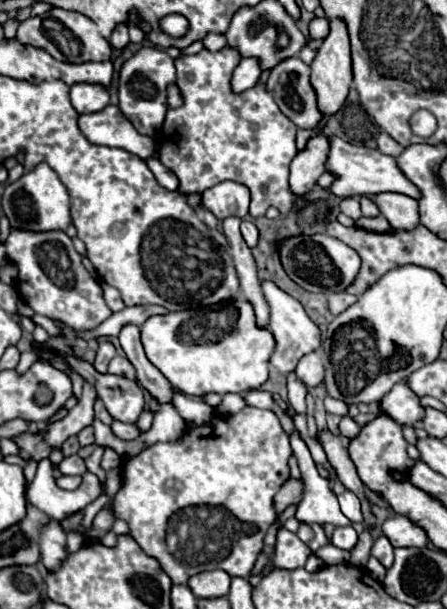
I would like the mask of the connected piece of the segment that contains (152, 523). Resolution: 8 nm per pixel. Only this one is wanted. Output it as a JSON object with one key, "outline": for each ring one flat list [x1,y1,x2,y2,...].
{"outline":[[245,406,227,418,213,418,209,424,187,428,177,442,159,442,145,448,135,458,123,462,123,484,113,496,115,516,131,528,133,540,153,556,173,584,187,584,189,572,167,550,165,532,173,512,185,506,225,506,239,522,247,524,245,534,235,544,227,560,207,562,207,570,225,570,229,576,247,578,269,526,275,522,273,496,291,476,287,460,291,456,289,436,271,410]]}

